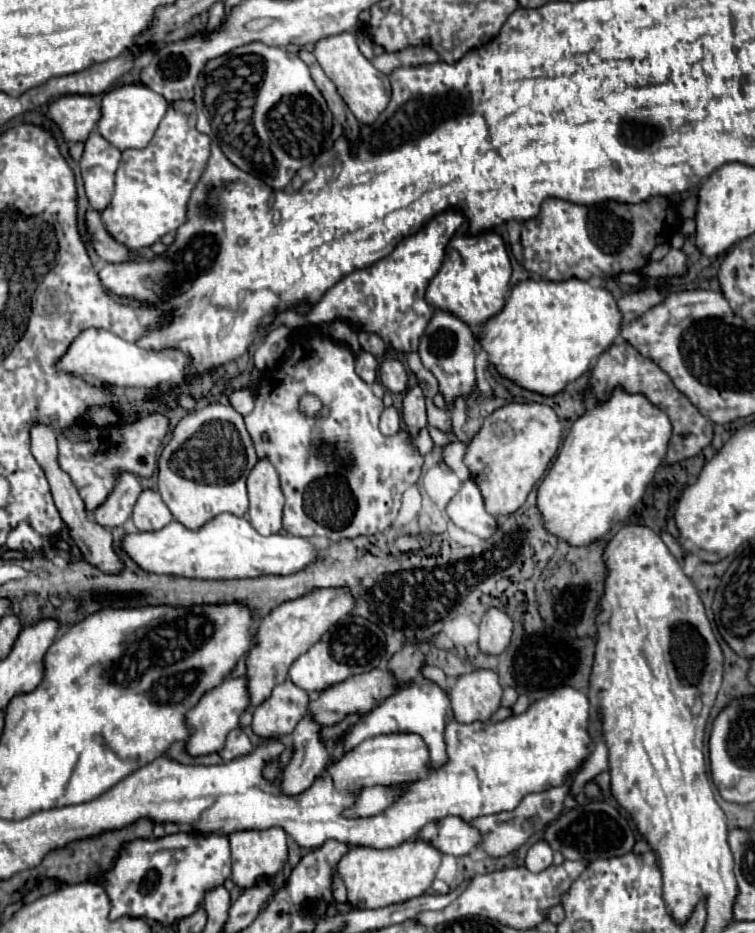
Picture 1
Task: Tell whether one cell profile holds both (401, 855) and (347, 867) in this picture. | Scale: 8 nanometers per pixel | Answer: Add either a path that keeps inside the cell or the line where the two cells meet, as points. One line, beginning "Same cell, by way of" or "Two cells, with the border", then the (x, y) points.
Same cell, by way of (394, 851), (353, 859)

